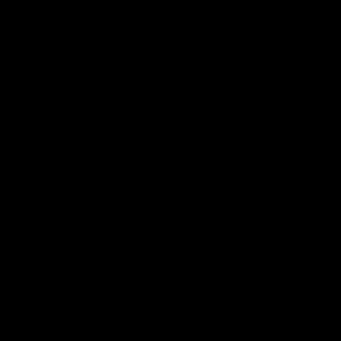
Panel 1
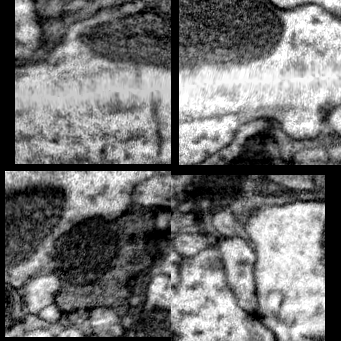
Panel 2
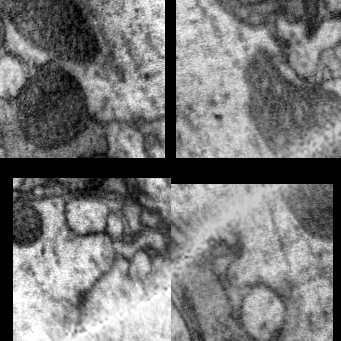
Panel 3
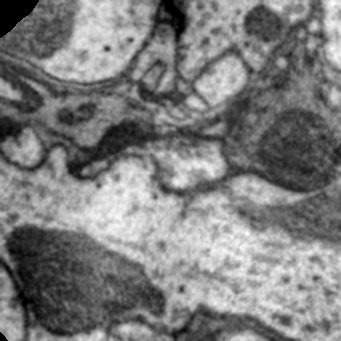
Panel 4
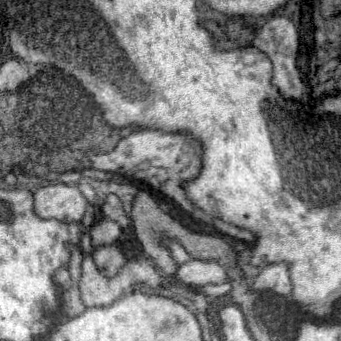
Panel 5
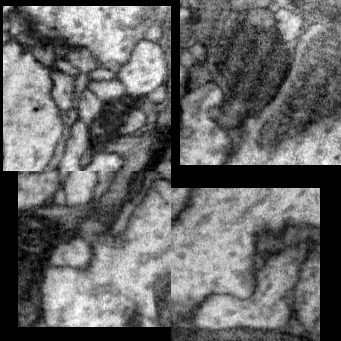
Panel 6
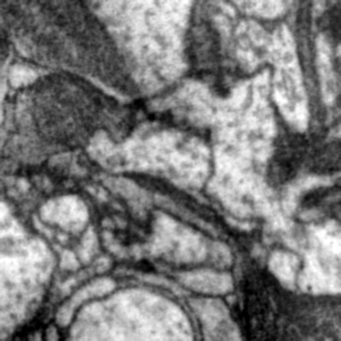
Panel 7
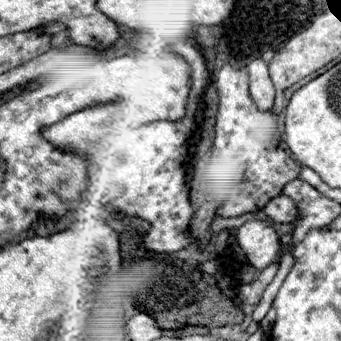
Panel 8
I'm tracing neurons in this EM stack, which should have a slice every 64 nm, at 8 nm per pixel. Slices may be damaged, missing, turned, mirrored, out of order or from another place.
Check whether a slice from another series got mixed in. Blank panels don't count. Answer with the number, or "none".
none

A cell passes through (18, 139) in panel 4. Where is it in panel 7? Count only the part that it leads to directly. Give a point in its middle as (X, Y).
(283, 265)

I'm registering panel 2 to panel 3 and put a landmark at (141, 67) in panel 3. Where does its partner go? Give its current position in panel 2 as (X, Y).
(112, 138)

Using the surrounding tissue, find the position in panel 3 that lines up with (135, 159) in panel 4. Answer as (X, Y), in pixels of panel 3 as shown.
(178, 222)

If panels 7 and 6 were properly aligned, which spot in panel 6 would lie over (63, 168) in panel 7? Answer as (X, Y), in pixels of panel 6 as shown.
(192, 54)

